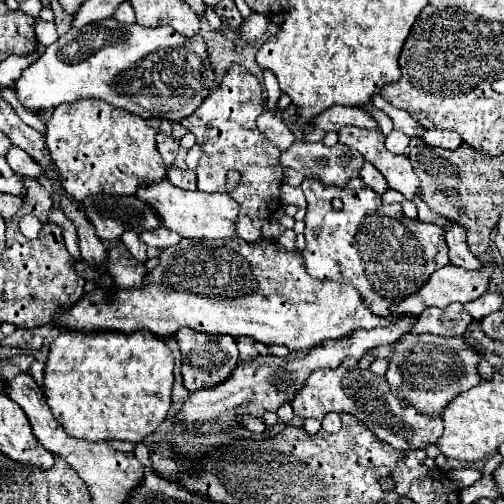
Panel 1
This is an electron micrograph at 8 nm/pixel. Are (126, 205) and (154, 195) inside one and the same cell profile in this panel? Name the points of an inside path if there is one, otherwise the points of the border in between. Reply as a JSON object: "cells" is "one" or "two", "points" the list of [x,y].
{"cells":"two","points":[[136,195],[139,196],[144,202],[147,202],[150,206],[152,206],[152,208],[159,214],[160,220],[163,222],[163,225]]}

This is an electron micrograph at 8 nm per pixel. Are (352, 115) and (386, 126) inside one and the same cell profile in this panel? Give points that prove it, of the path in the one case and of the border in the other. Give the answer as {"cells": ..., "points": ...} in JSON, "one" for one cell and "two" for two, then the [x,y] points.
{"cells":"two","points":[[361,106],[377,122],[378,129]]}

